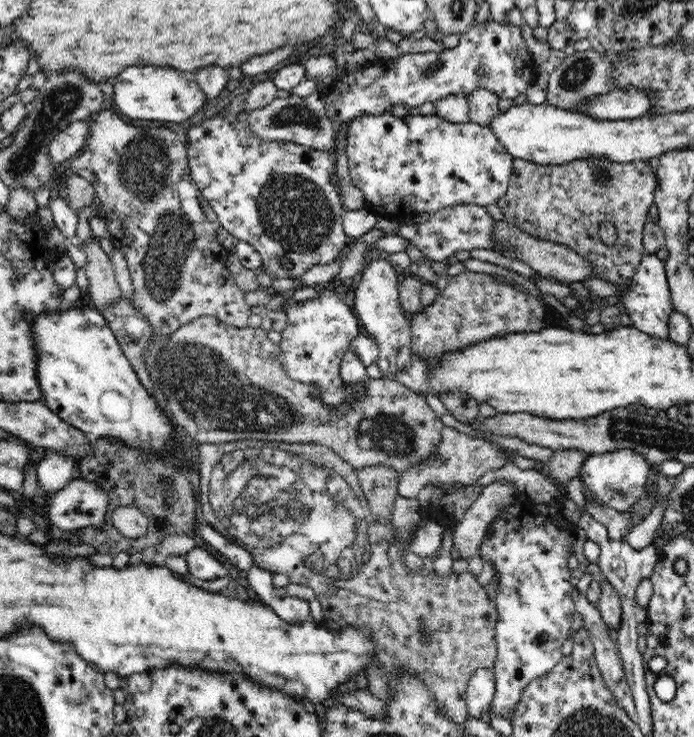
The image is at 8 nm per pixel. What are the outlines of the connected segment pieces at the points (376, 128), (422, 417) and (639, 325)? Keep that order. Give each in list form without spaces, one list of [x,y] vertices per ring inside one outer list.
[[[391,112],[386,114],[362,114],[360,118],[354,118],[352,122],[348,124],[348,131],[346,133],[346,157],[347,168],[352,183],[362,191],[364,200],[366,203],[365,209],[376,217],[382,217],[386,219],[395,219],[398,222],[406,222],[412,215],[418,215],[419,213],[427,212],[429,214],[435,213],[438,210],[443,210],[456,204],[474,204],[482,207],[487,207],[490,204],[496,204],[498,199],[501,199],[510,186],[510,180],[512,176],[512,168],[514,157],[510,156],[504,146],[500,145],[500,141],[496,139],[496,135],[491,131],[491,128],[487,125],[480,125],[474,122],[466,123],[452,123],[444,120],[438,114],[428,115],[410,115],[405,117],[396,117]]]
[[[198,316],[172,332],[155,360],[160,368],[159,383],[153,383],[152,396],[158,406],[197,444],[218,444],[234,440],[259,440],[277,443],[316,443],[331,448],[356,470],[388,465],[398,472],[423,463],[434,456],[445,428],[426,399],[408,387],[386,378],[368,378],[354,383],[354,402],[330,408],[320,402],[317,386],[292,380],[279,363],[279,345],[270,341],[262,327],[236,328],[216,317]]]
[[[656,254],[642,256],[640,264],[637,266],[637,272],[632,278],[631,286],[620,298],[620,302],[624,305],[625,312],[630,317],[630,326],[654,338],[669,338],[668,317],[674,311],[674,307],[672,306],[664,261],[656,257]]]

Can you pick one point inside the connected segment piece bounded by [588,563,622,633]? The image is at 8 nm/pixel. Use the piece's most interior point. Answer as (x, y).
(609, 605)

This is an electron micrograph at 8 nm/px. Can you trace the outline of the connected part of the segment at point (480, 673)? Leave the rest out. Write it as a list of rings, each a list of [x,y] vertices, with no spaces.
[[[481,668],[469,678],[466,704],[467,714],[476,720],[490,711],[495,696],[495,674],[493,669]]]

